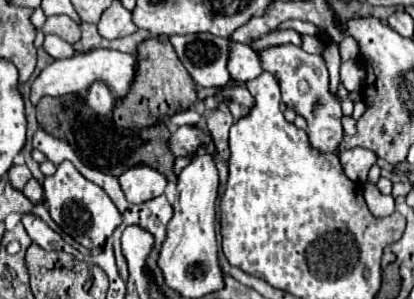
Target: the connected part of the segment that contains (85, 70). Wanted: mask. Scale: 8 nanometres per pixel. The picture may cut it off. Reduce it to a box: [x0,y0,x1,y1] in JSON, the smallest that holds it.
[30,49,138,105]

